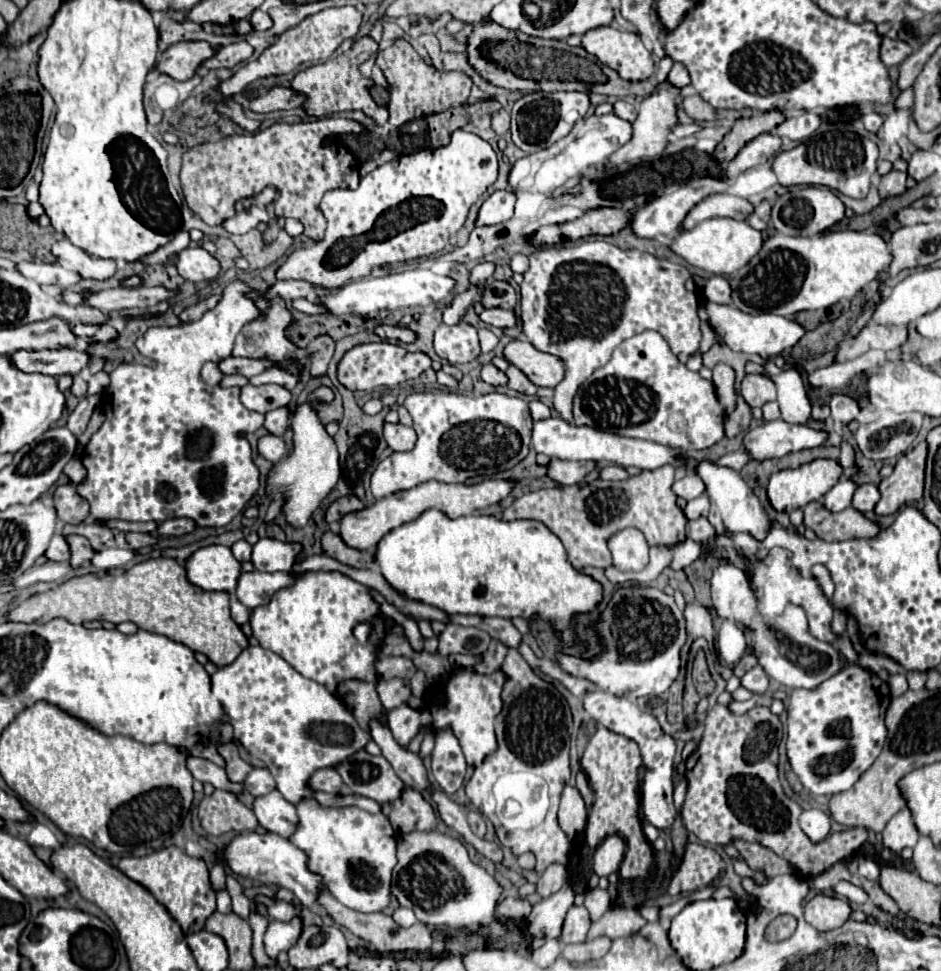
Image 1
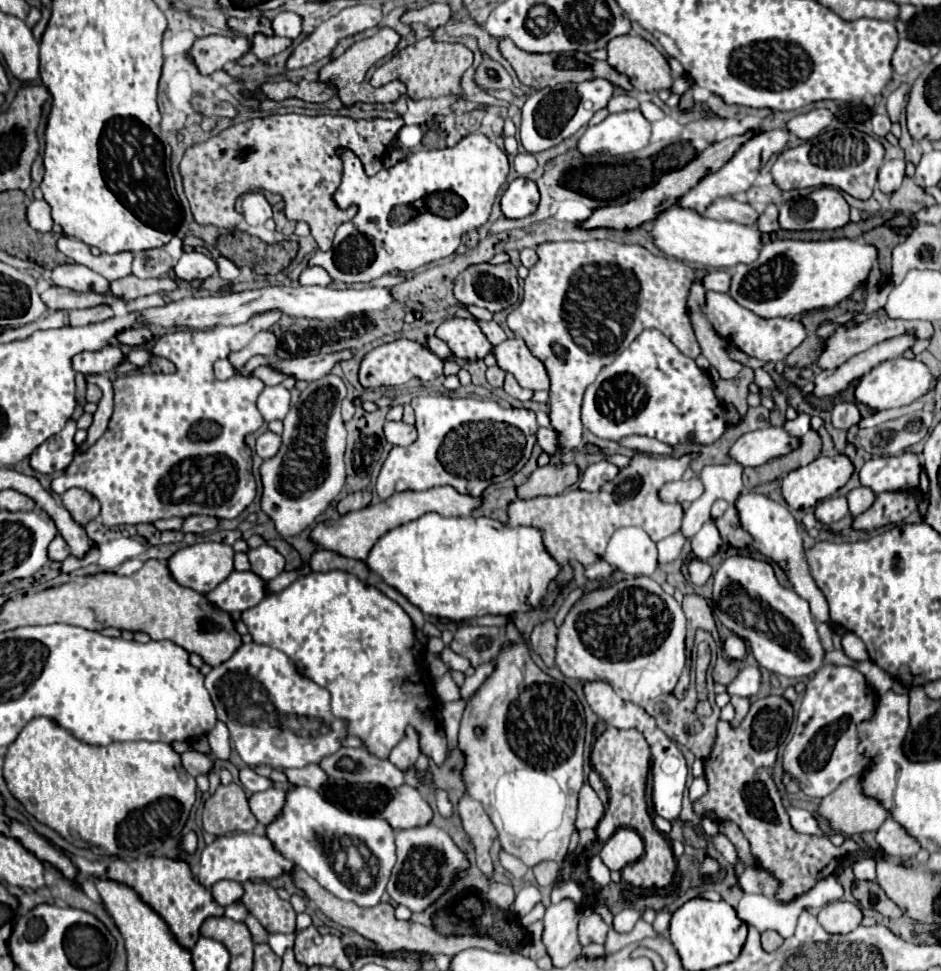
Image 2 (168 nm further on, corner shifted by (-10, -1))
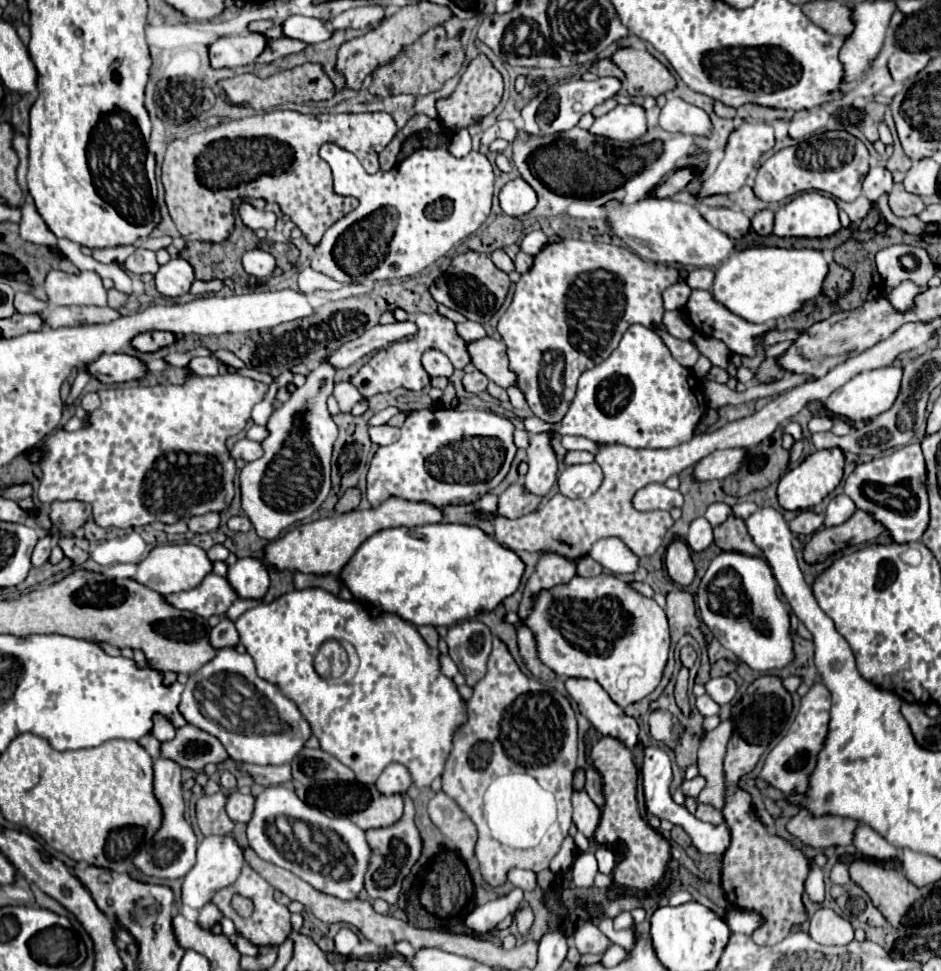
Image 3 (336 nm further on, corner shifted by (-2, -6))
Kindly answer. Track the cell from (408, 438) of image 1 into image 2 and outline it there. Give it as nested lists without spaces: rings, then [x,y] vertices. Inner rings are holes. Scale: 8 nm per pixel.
[[[386,421],[384,435],[392,445],[410,445],[416,441],[416,427],[402,421]]]

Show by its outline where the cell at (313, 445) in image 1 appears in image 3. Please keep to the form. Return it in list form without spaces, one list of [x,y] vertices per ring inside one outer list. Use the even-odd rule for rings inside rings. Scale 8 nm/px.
[[[320,362],[320,366],[306,376],[304,386],[296,388],[290,400],[284,402],[278,410],[274,410],[266,426],[270,430],[270,436],[262,442],[264,456],[254,462],[248,462],[240,472],[242,508],[250,518],[250,522],[254,524],[258,536],[268,542],[276,540],[284,530],[288,530],[296,522],[302,522],[304,518],[314,514],[330,494],[330,458],[334,440],[338,438],[338,428],[326,408],[326,400],[332,396],[332,390],[334,390],[334,370],[332,366],[324,366],[324,362]]]

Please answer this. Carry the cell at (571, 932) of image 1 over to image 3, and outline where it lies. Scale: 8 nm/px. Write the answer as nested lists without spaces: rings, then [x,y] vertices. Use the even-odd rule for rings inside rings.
[[[592,922],[582,924],[574,932],[574,942],[576,942],[576,948],[580,950],[580,954],[586,954],[586,952],[590,952],[590,954],[602,954],[610,946],[610,940]]]

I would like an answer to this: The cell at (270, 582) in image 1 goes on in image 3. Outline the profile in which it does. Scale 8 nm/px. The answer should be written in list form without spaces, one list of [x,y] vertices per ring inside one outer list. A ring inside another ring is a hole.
[[[208,574],[208,578],[204,578],[204,582],[196,590],[170,594],[166,598],[174,606],[180,606],[180,610],[190,610],[202,618],[210,618],[214,614],[224,616],[232,602],[238,600],[238,594],[224,576]]]

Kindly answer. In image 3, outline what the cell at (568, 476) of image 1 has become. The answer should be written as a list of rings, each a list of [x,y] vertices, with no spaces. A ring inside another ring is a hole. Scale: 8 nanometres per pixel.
[[[516,482],[508,486],[498,500],[498,514],[506,518],[520,518],[532,510],[538,508],[542,502],[542,496],[536,496],[524,488],[524,484]]]

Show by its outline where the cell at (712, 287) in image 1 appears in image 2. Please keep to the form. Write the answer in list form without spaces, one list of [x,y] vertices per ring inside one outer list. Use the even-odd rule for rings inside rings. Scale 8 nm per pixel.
[[[722,269],[718,271],[710,271],[704,279],[702,279],[702,285],[704,289],[710,289],[710,291],[718,291],[718,293],[728,293],[730,289],[730,275]]]

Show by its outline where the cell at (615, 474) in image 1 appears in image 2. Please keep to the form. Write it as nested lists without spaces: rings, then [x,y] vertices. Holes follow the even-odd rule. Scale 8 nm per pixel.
[[[598,461],[598,463],[592,463],[588,465],[582,475],[580,475],[580,481],[578,481],[578,487],[584,489],[584,491],[598,491],[606,481],[612,481],[616,475],[618,475],[618,467],[608,463],[608,461]]]

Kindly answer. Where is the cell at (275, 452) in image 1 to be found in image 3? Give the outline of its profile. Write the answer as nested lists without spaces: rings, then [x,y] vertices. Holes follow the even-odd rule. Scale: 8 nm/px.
[[[242,438],[234,444],[234,448],[230,450],[230,454],[234,458],[242,458],[246,462],[252,462],[252,460],[258,460],[264,450],[262,450],[262,444],[260,442],[254,442],[254,440],[248,440],[248,438]]]

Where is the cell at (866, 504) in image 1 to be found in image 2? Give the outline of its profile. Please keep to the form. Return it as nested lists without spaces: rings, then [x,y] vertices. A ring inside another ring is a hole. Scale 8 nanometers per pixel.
[[[858,487],[858,489],[852,489],[846,495],[846,499],[848,499],[848,511],[850,511],[850,515],[856,517],[856,515],[864,513],[874,503],[876,495],[868,487]]]

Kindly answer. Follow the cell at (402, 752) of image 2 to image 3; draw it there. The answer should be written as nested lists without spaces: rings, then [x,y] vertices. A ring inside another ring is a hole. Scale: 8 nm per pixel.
[[[398,762],[388,764],[380,774],[380,778],[376,780],[376,786],[382,794],[402,794],[408,790],[410,784],[412,784],[412,778],[408,768]]]

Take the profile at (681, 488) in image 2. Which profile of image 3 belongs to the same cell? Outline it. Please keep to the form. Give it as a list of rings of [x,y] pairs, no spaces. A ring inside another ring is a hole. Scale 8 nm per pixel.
[[[648,484],[636,492],[632,504],[638,510],[670,510],[674,506],[682,506],[684,498],[678,490],[670,490],[664,484]]]

